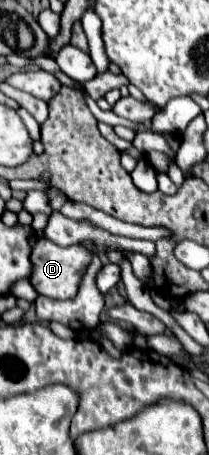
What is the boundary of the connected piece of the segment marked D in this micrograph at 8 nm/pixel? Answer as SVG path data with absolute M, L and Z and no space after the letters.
M40 238L32 250L32 278L30 284L34 286L34 290L42 296L48 298L70 298L76 296L76 288L78 282L86 270L86 266L90 264L90 252L78 244L74 246L56 246L54 242Z

